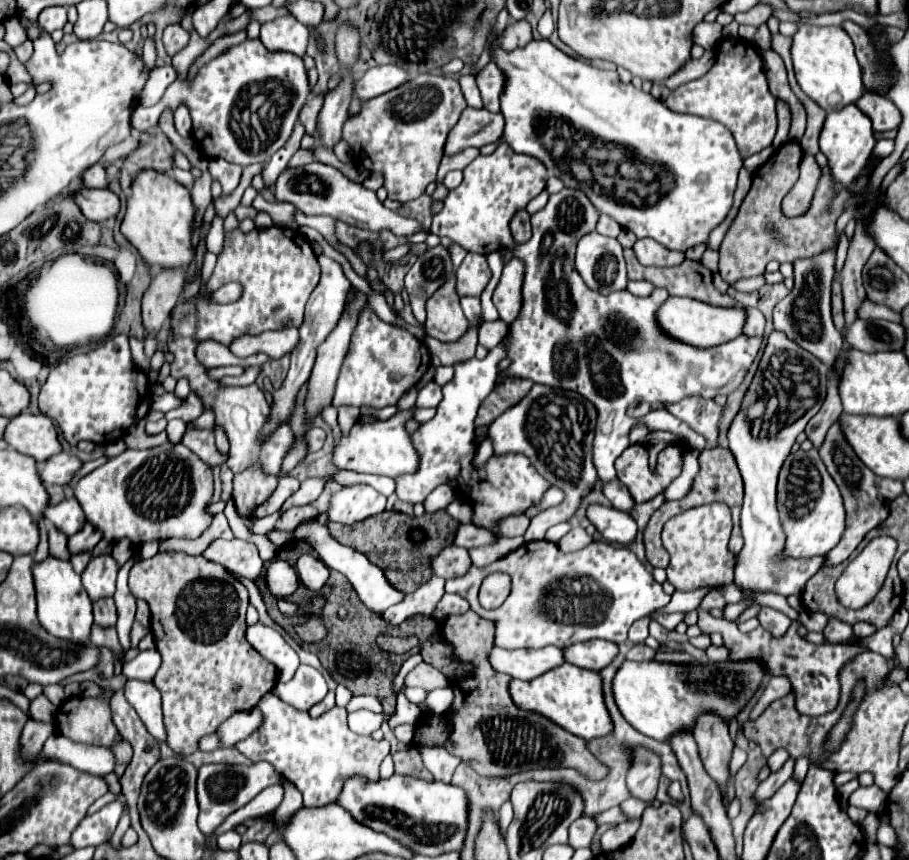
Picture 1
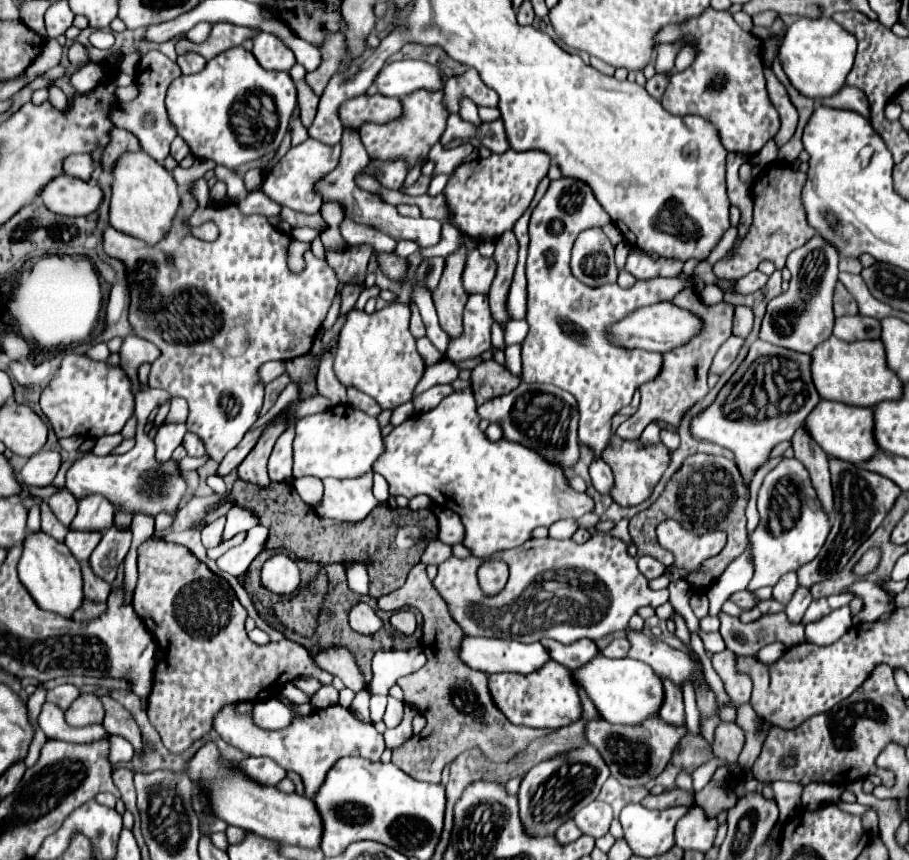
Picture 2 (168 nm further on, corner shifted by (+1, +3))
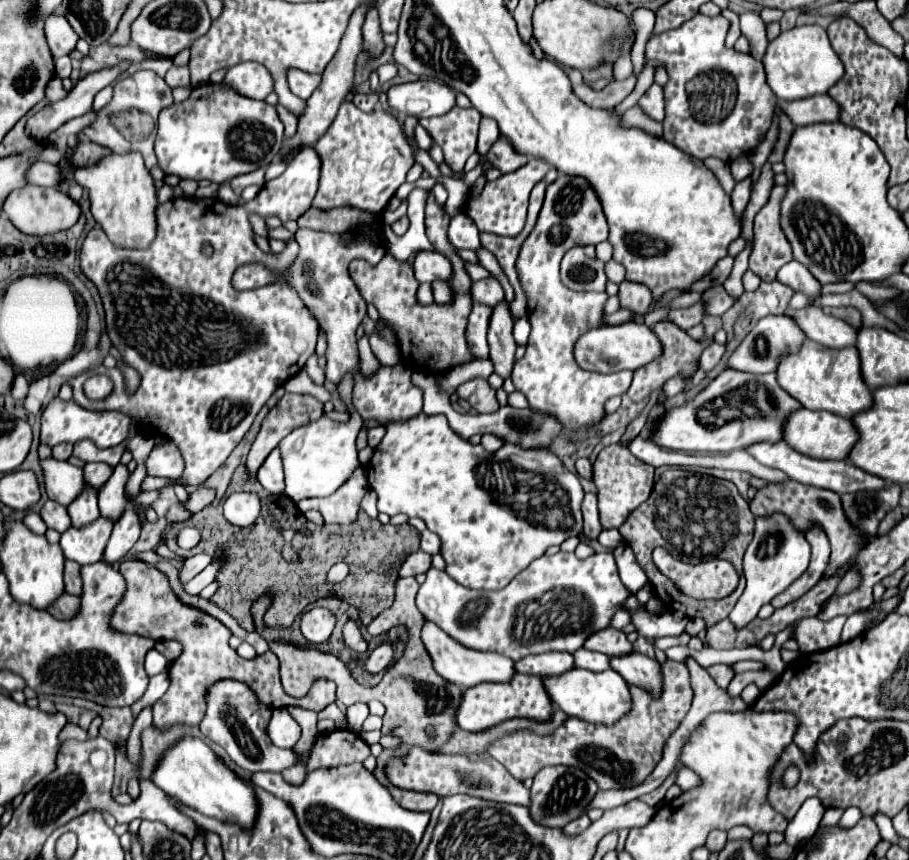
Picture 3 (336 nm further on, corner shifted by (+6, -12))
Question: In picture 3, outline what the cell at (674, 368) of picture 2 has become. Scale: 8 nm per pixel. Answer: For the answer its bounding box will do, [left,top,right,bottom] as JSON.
[627,322,713,402]

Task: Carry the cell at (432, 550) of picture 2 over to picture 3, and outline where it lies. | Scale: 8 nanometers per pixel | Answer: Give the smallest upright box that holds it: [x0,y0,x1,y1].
[399,552,431,576]

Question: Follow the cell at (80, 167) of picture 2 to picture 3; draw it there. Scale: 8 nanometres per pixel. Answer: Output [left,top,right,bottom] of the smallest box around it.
[29,162,63,188]

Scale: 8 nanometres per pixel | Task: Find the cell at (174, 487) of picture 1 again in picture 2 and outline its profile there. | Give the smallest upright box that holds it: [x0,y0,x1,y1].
[66,425,186,515]

